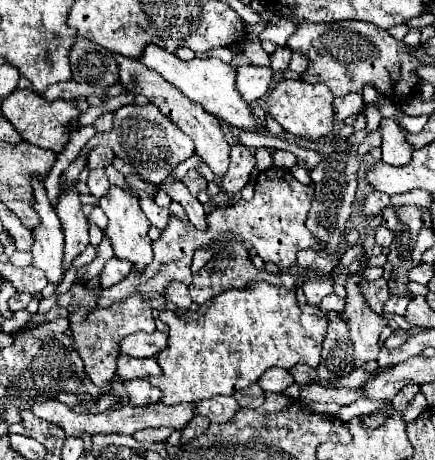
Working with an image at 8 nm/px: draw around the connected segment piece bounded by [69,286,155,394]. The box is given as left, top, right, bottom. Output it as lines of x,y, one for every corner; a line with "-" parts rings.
71,286
73,292
73,302
79,302
79,308
75,314
69,316
71,328
73,328
73,346
77,348
77,354
81,356
85,364
85,372
91,378
91,382
101,388
103,394
109,392
109,382
115,376
115,360
117,360
117,344
127,336
137,330
141,332
153,332
155,330
155,320
149,308
149,302
143,300
141,296
129,296
129,300
123,300
121,304
113,304
113,308
97,308
93,310
93,316
85,316
85,308
93,304
93,300
101,294
101,288
95,288
93,294
87,292
85,286

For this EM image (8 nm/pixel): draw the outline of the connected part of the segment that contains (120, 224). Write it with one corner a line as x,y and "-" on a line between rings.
111,186
109,194
99,200
99,206
105,212
105,216
109,218
107,228
103,228
103,236
111,242
113,254
119,260
129,260
137,272
143,272
143,268
151,264
153,252
151,252
151,240
147,236
147,230
149,230
151,222
143,214
143,210
139,206
139,198
121,190
121,188
117,188
117,186

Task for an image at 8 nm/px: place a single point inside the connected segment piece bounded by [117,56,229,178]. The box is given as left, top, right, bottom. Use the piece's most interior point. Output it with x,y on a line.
203,128

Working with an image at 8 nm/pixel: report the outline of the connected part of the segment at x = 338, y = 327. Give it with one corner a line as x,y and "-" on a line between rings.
329,311
331,318
331,326
327,328
327,336
323,342
323,352
329,352
329,348
341,348
341,344
345,344
347,340
347,326
339,320
339,313

